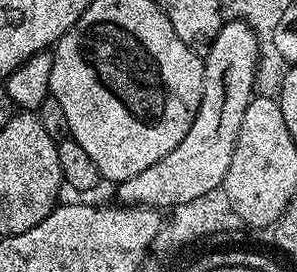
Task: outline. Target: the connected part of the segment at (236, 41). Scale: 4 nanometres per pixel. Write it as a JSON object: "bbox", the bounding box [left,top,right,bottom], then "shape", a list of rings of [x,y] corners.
{"bbox":[116,20,261,208],"shape":[[[234,20],[235,22],[226,21],[221,27],[219,36],[215,36],[215,40],[209,45],[209,49],[204,51],[203,61],[205,64],[205,79],[203,80],[203,96],[199,104],[199,112],[195,116],[195,120],[191,124],[191,128],[187,132],[187,136],[183,136],[183,140],[179,140],[179,144],[175,144],[175,148],[171,148],[171,152],[167,152],[167,156],[163,156],[163,160],[158,160],[156,164],[151,164],[151,168],[147,168],[144,172],[139,172],[139,176],[131,176],[131,180],[123,180],[116,183],[117,190],[116,201],[127,206],[151,206],[154,208],[172,208],[179,204],[184,204],[187,200],[199,200],[200,198],[208,198],[214,193],[216,186],[220,187],[224,183],[227,176],[227,168],[231,168],[231,156],[235,152],[235,140],[239,136],[239,128],[243,124],[243,112],[247,112],[247,104],[255,97],[253,90],[253,81],[257,78],[257,57],[260,56],[261,50],[257,47],[259,35],[244,20]]]}

